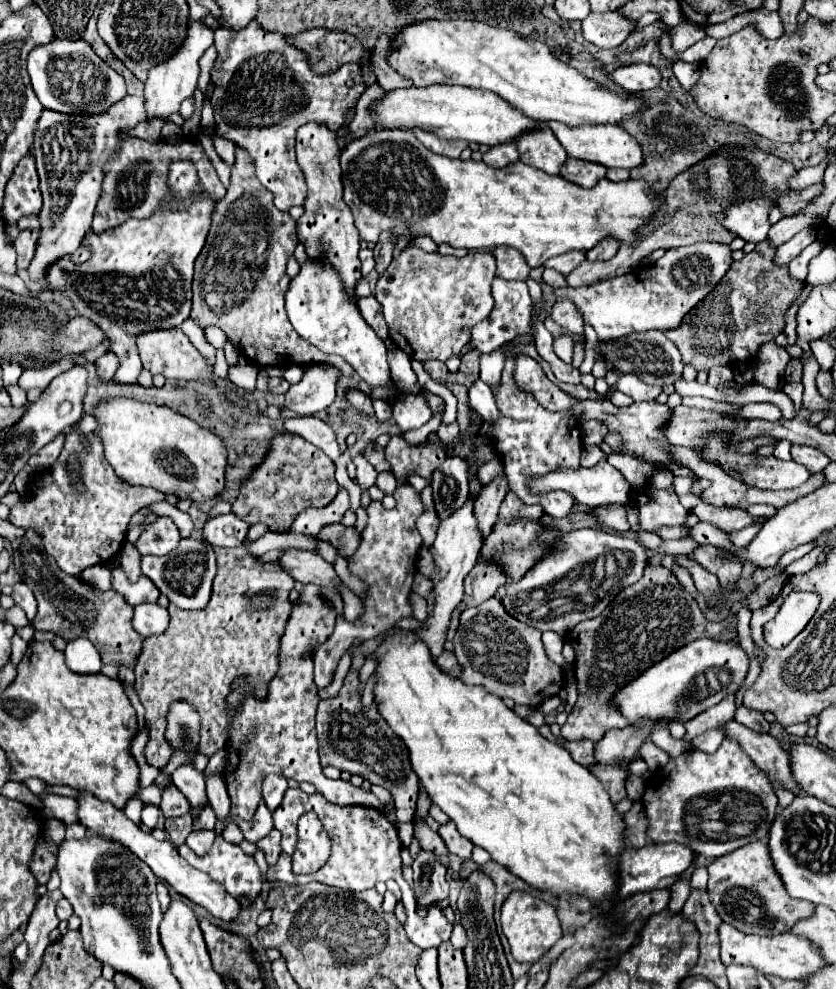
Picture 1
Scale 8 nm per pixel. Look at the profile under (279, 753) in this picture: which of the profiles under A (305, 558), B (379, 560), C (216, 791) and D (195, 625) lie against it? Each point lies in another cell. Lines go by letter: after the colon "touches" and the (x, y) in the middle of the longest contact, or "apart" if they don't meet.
A: touches (313, 584)
B: touches (313, 652)
C: touches (227, 791)
D: touches (278, 658)

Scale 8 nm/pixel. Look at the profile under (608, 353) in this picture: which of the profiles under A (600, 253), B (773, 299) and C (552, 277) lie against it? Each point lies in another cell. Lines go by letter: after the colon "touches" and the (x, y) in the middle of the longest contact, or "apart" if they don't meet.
A: apart
B: touches (675, 346)
C: apart

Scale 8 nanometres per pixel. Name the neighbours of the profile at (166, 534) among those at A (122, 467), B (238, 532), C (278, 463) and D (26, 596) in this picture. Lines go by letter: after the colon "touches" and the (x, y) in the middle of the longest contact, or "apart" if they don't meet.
A: apart
B: apart
C: apart
D: apart

